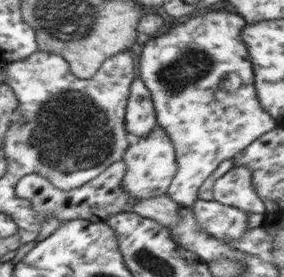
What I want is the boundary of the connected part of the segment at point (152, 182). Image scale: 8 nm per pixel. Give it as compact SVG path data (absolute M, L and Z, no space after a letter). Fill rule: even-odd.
M158 124L155 125L155 129L149 135L128 145L128 149L123 154L122 162L126 165L125 175L121 182L123 190L131 198L138 198L139 200L166 194L178 170L174 145L161 125Z

